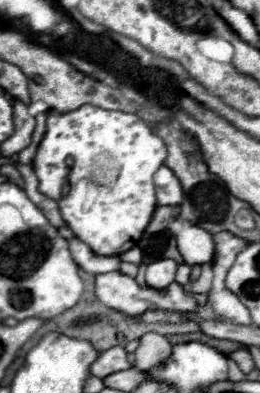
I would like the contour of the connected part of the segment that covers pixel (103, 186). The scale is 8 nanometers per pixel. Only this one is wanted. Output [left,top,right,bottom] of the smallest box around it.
[32,104,168,256]

